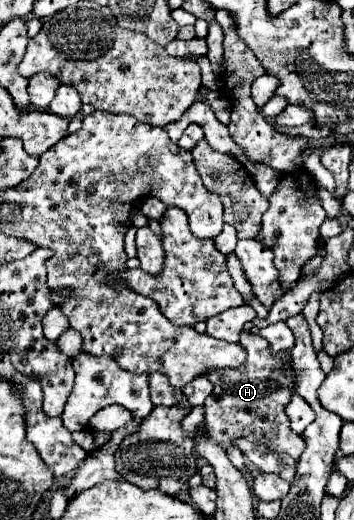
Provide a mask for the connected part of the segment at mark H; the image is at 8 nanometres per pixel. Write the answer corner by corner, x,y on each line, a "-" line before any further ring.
242,332
240,344
248,354
240,368
222,368
206,374
214,384
214,392
204,402
206,430
210,432
212,440
218,440
218,444
230,444
236,438
246,438
254,440
256,444
266,444
274,452
290,454
298,460
306,450
306,440
290,430
290,420
284,412
292,392
296,392
294,370
288,368
288,374
282,370
282,360
270,354
268,342
262,336

